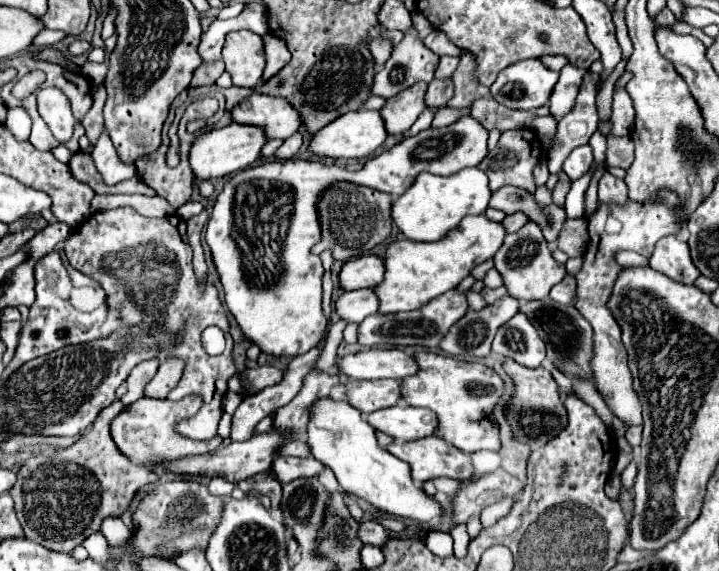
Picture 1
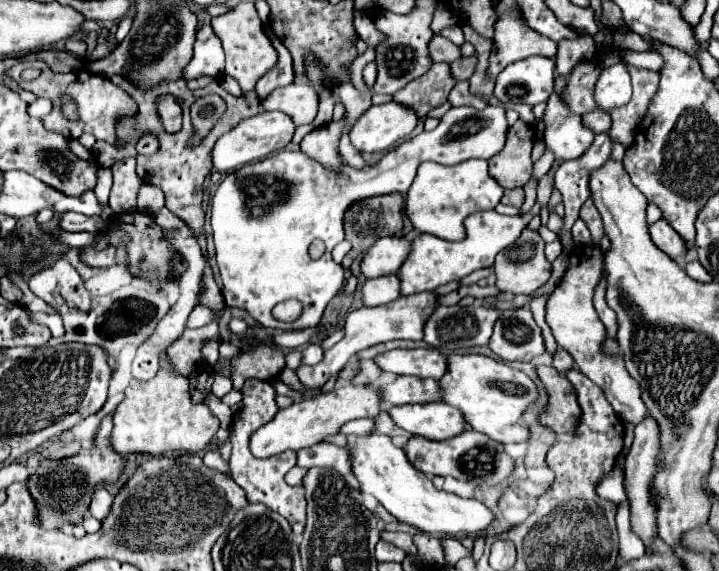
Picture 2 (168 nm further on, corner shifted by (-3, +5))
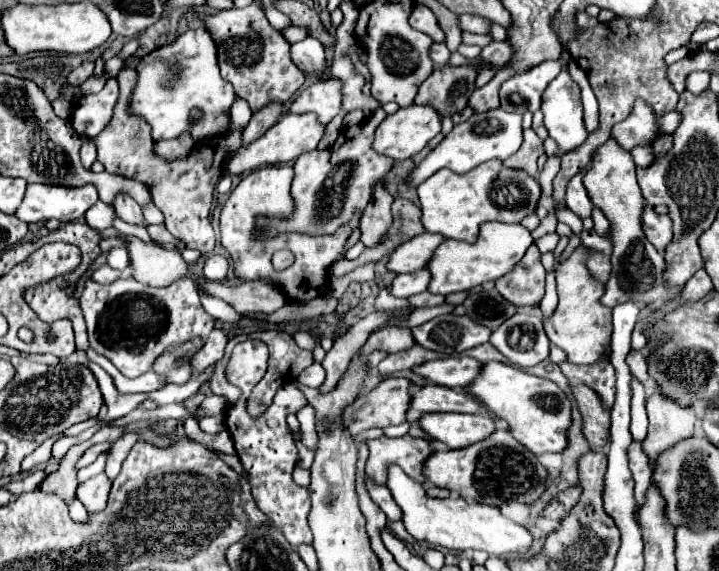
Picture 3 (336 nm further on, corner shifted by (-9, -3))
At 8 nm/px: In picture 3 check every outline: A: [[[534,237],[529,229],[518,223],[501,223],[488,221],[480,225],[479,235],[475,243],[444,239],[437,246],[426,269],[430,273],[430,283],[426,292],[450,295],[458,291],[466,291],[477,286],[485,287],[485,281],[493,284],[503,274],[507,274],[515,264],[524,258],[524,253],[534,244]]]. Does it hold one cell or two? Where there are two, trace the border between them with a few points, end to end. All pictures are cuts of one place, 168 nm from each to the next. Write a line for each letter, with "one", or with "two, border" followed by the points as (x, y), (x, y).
A: one

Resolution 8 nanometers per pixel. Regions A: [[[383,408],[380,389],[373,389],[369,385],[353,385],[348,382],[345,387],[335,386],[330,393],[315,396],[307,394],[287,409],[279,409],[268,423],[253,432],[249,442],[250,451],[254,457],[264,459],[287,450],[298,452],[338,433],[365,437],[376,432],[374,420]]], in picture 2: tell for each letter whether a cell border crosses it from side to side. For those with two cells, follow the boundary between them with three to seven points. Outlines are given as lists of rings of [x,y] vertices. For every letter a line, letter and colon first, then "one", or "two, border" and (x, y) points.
A: two, border (374, 419), (369, 416), (353, 418), (339, 430), (340, 432)

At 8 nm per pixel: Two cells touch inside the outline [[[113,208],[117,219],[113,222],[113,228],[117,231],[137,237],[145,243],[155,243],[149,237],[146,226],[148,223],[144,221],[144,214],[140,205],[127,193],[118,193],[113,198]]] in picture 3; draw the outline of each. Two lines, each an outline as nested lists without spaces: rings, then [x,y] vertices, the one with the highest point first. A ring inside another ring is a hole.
[[[118,193],[113,198],[113,208],[119,219],[126,223],[144,223],[144,214],[140,205],[127,193]]]
[[[115,219],[113,222],[113,228],[117,229],[117,231],[125,234],[125,235],[131,235],[132,237],[137,237],[138,239],[141,239],[142,241],[145,241],[145,243],[155,243],[153,239],[149,237],[148,231],[146,229],[146,226],[148,223],[144,221],[142,224],[131,224],[126,223],[122,221],[122,219]]]

